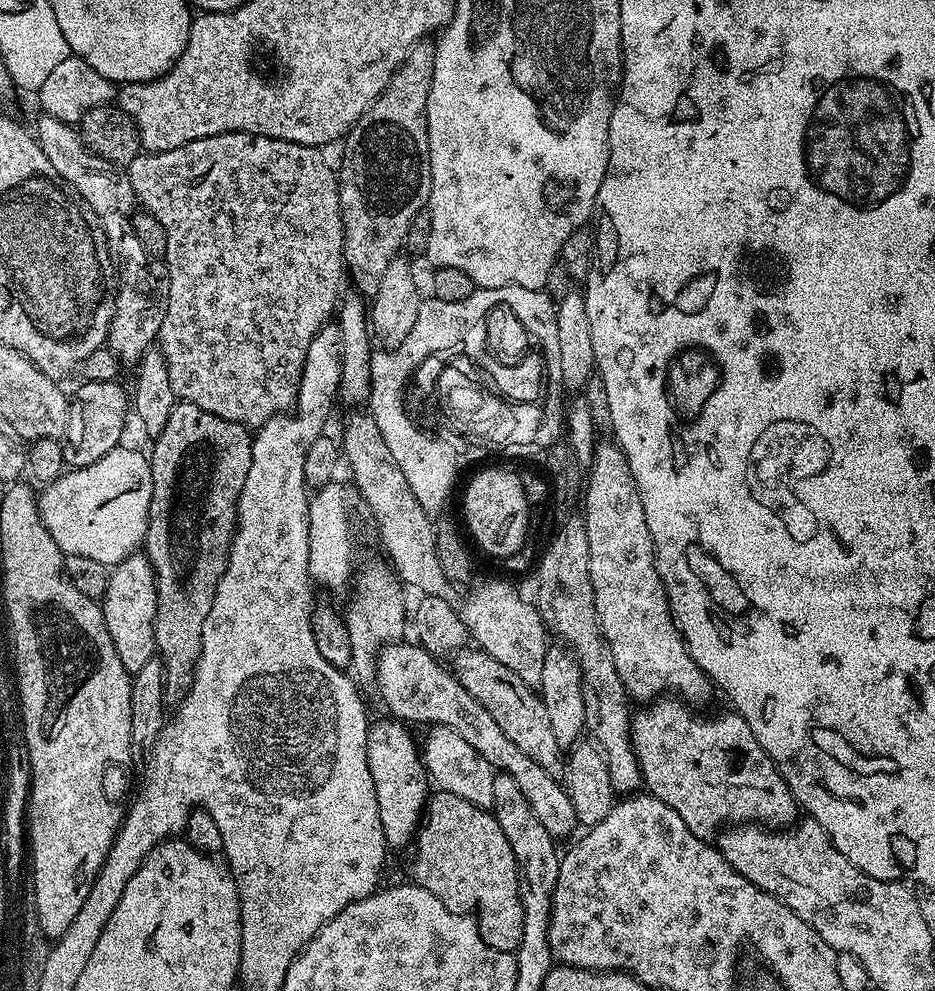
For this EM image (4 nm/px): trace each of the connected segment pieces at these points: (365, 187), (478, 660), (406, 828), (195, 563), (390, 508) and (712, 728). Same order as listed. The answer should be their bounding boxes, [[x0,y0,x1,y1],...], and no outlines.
[[338,39,436,298],[450,650,566,774],[368,718,430,849],[143,402,252,694],[340,410,457,601],[632,698,798,838]]

